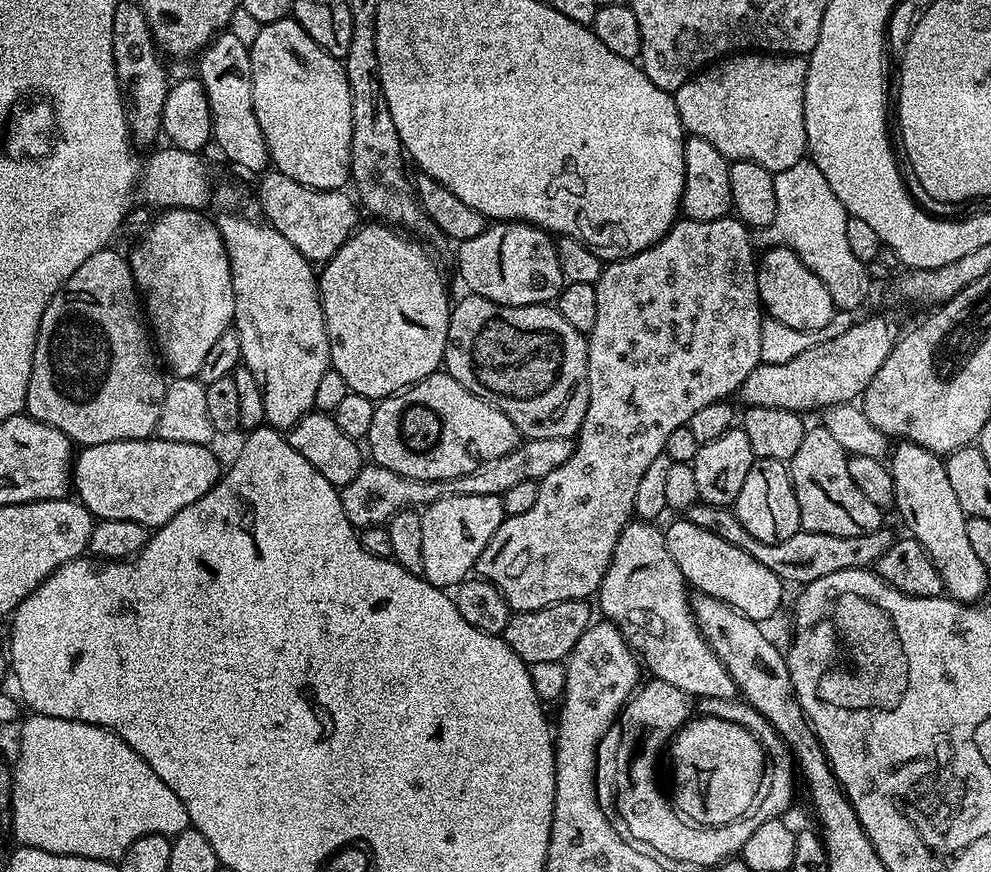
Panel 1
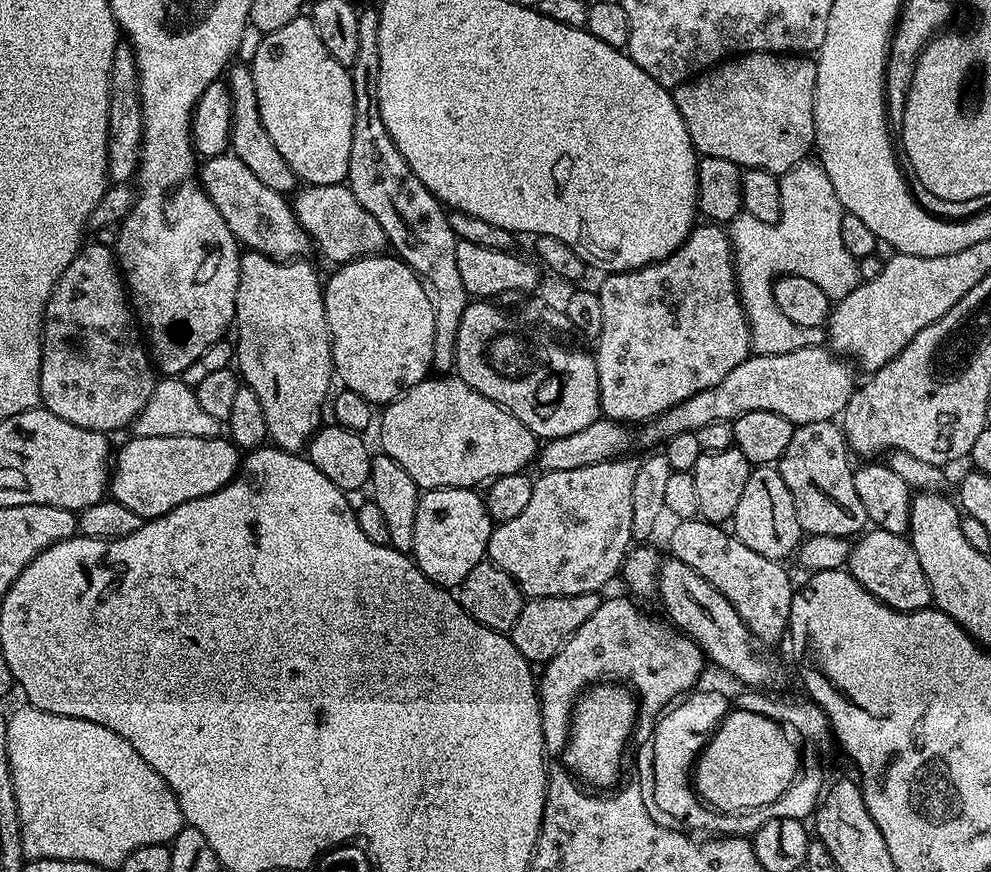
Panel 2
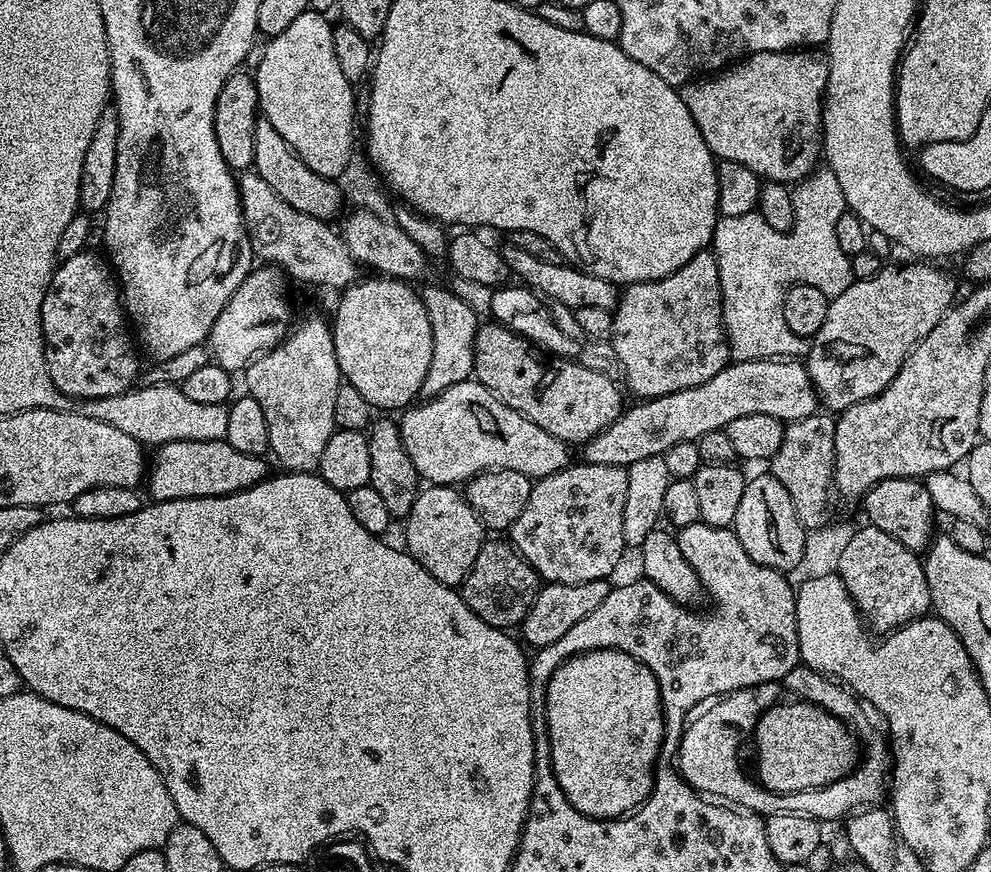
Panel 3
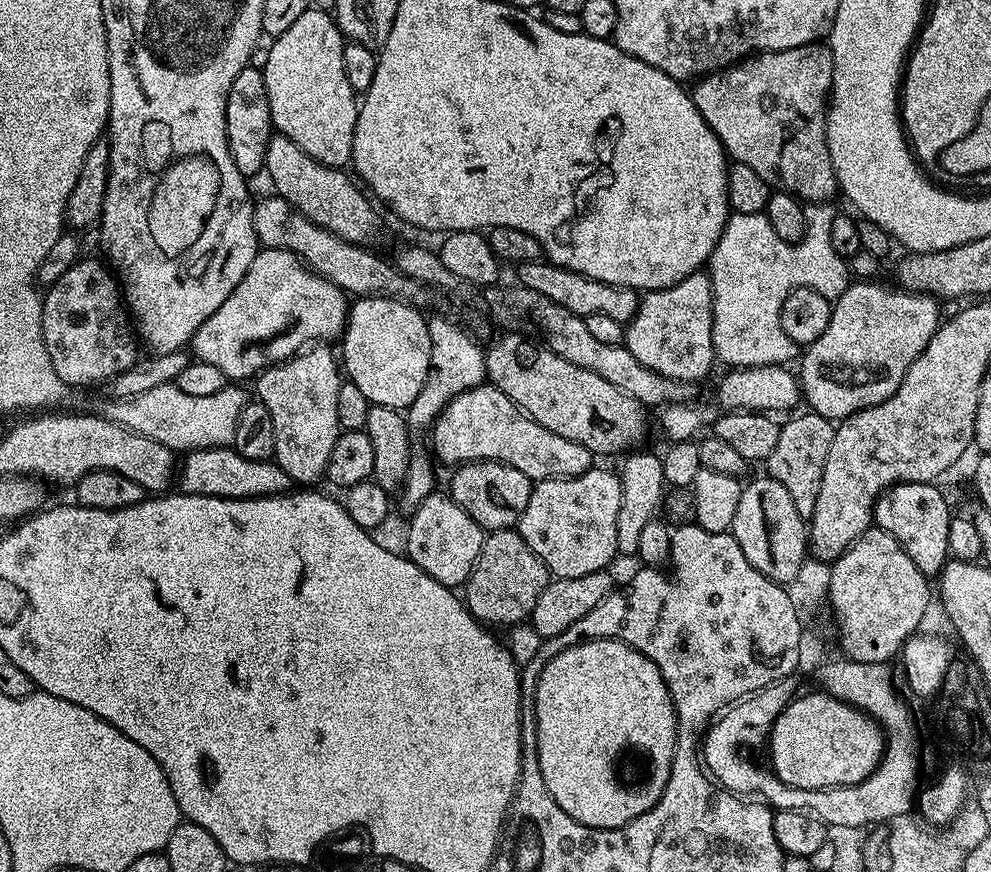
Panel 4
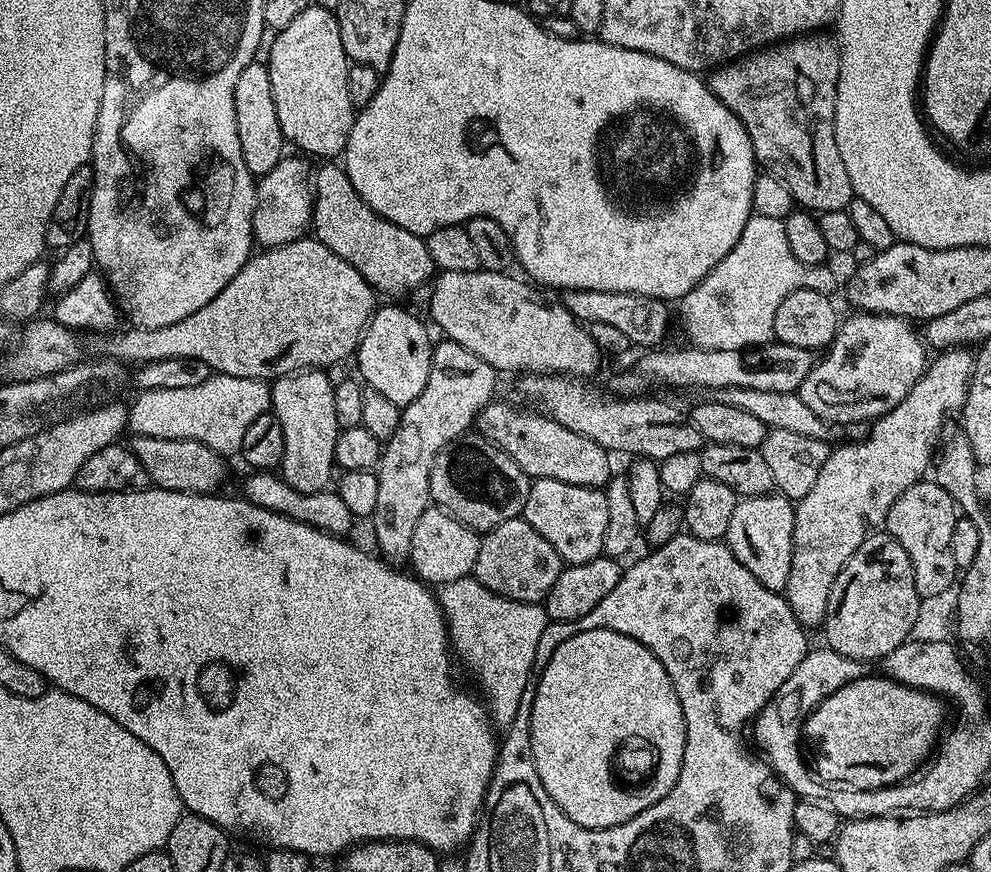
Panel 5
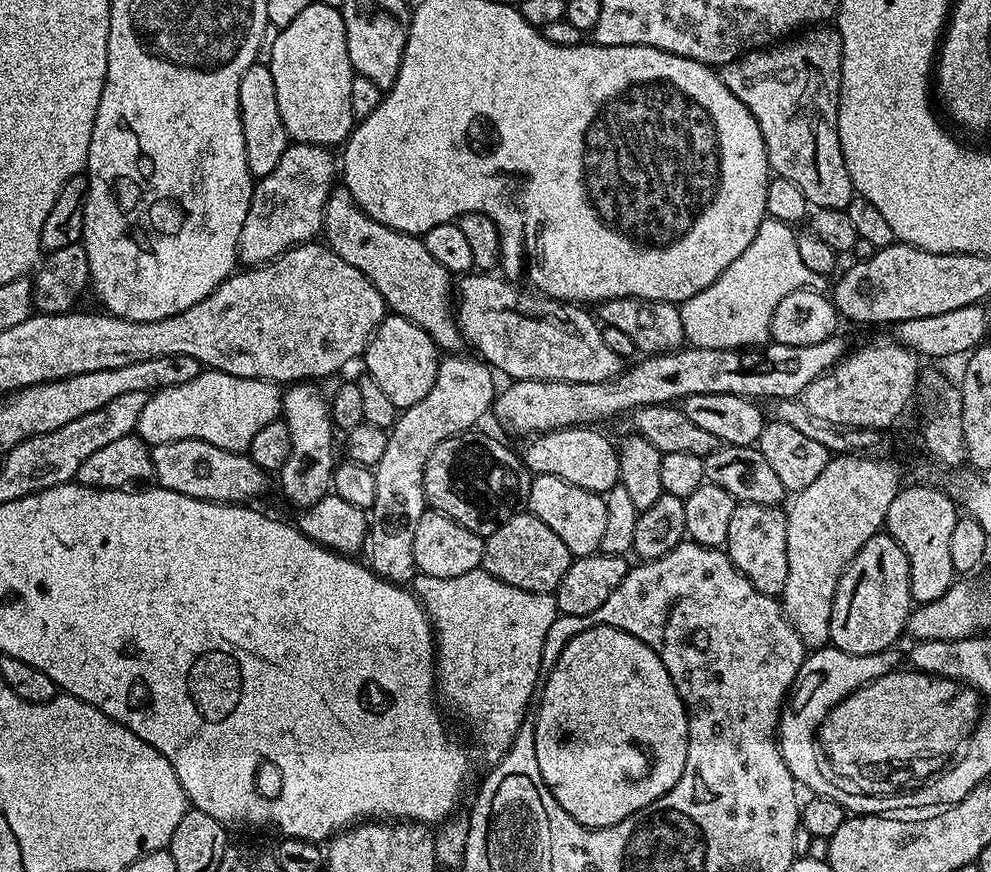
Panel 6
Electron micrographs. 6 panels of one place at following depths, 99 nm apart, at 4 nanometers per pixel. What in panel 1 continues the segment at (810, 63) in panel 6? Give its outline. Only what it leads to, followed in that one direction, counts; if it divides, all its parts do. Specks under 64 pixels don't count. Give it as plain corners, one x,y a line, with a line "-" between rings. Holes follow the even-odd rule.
745,50
729,54
691,76
681,88
676,89
674,99
678,118
688,136
706,138
718,154
728,161
749,160
758,162
770,173
778,173
805,159
808,139
804,129
804,91
808,77
808,62
802,56
765,54

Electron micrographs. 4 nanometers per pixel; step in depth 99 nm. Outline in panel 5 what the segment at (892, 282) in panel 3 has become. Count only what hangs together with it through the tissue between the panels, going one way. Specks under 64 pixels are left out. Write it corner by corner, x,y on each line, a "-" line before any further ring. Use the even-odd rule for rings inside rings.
863,310
855,314
839,321
836,337
821,355
825,356
813,363
805,380
798,384
802,402
833,426
871,422
885,416
910,394
926,367
926,344
921,333
919,336
912,329
912,320

